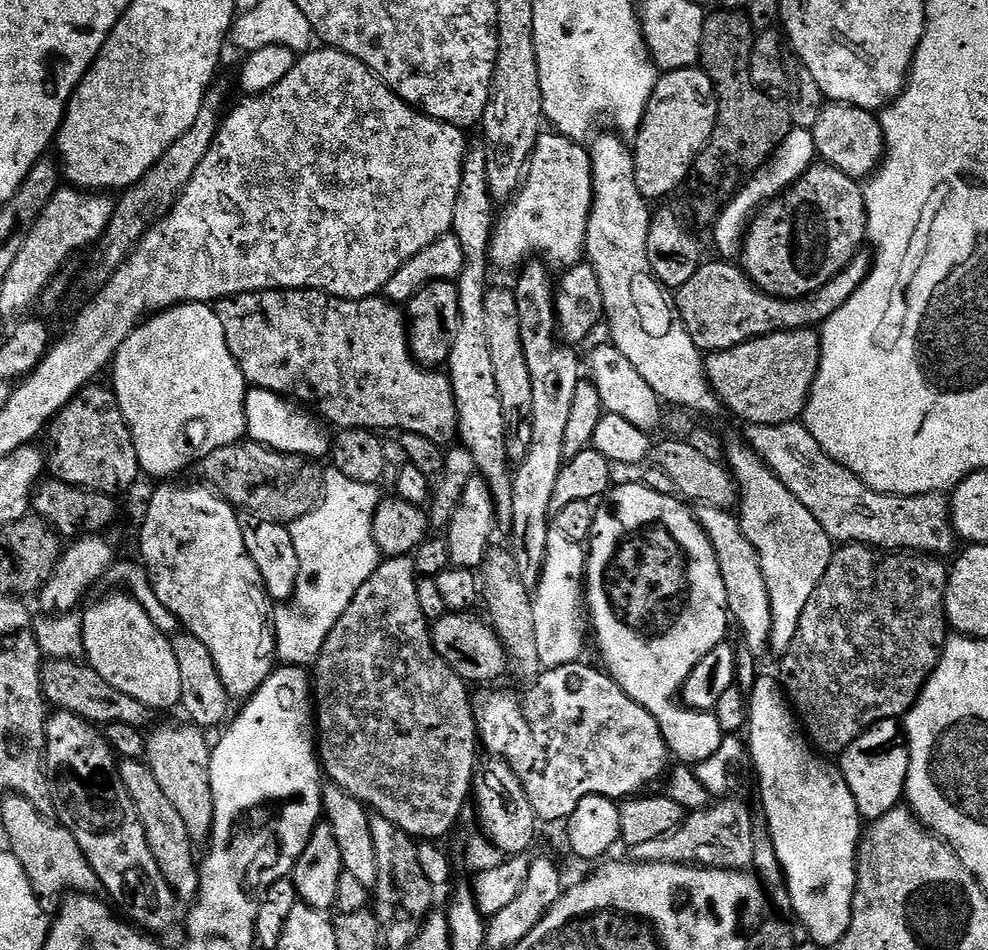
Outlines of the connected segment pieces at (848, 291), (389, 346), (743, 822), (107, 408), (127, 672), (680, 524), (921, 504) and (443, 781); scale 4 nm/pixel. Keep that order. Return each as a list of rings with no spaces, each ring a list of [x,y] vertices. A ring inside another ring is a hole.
[[[864,250],[857,252],[856,257],[838,275],[826,282],[826,286],[793,300],[764,292],[735,263],[704,262],[697,273],[675,293],[674,308],[697,348],[708,354],[725,352],[728,348],[771,332],[789,332],[799,328],[819,329],[837,310],[846,306],[846,302],[850,302],[852,295],[860,289],[872,271],[874,260],[866,253]]]
[[[266,288],[258,292],[225,296],[215,305],[215,310],[222,322],[222,330],[226,334],[226,346],[230,346],[230,354],[234,354],[234,358],[240,364],[244,379],[251,387],[265,388],[282,397],[291,398],[301,405],[311,406],[329,425],[337,424],[335,427],[340,430],[345,428],[371,428],[373,430],[400,428],[401,433],[422,434],[441,446],[447,445],[449,443],[447,440],[457,435],[455,396],[449,377],[443,371],[429,370],[417,364],[408,346],[405,313],[391,300],[376,296],[368,296],[365,300],[343,300],[340,296],[329,296],[328,293],[318,292],[314,288]]]
[[[720,798],[700,811],[693,811],[684,823],[669,836],[654,838],[654,842],[642,842],[642,846],[630,849],[631,859],[642,864],[694,864],[701,868],[730,868],[748,870],[753,867],[755,842],[758,830],[752,825],[752,812],[736,798]]]
[[[93,382],[82,389],[52,421],[47,436],[56,447],[52,453],[47,453],[47,467],[55,479],[71,484],[73,488],[89,488],[112,498],[115,492],[124,492],[135,486],[136,479],[141,479],[132,435],[111,387],[104,385],[103,388],[100,382]]]
[[[120,592],[102,597],[82,615],[87,663],[106,678],[110,686],[148,708],[177,707],[182,698],[182,670],[178,670],[178,658],[174,658],[172,641],[158,630],[158,626],[154,626],[154,622],[150,622],[150,614],[142,610],[133,596]]]
[[[636,482],[636,484],[624,484],[619,488],[619,486],[613,487],[611,491],[607,493],[606,499],[599,505],[601,506],[600,509],[597,510],[596,512],[596,517],[593,518],[592,520],[592,541],[587,541],[586,544],[586,555],[588,557],[588,567],[587,571],[590,573],[590,584],[592,587],[592,584],[596,588],[601,588],[602,591],[597,594],[597,596],[592,596],[589,595],[586,600],[586,616],[587,619],[590,621],[590,628],[592,631],[592,628],[594,631],[596,631],[596,644],[598,647],[600,647],[600,652],[602,655],[604,655],[604,664],[603,667],[606,669],[607,673],[609,676],[612,677],[613,680],[615,680],[616,685],[619,688],[624,689],[624,693],[626,693],[631,700],[634,702],[638,702],[638,706],[642,706],[647,712],[650,713],[650,715],[655,718],[656,720],[659,720],[661,725],[663,725],[664,729],[664,740],[668,744],[668,751],[671,753],[673,757],[676,756],[678,759],[677,761],[683,762],[685,765],[689,766],[695,766],[697,764],[700,764],[703,762],[706,758],[710,758],[712,755],[715,754],[715,752],[718,750],[718,746],[722,746],[722,742],[724,741],[725,738],[725,732],[720,729],[715,722],[708,722],[708,724],[704,724],[704,720],[706,720],[705,713],[702,712],[693,712],[691,708],[685,706],[683,703],[678,702],[678,693],[683,689],[684,683],[686,682],[686,678],[688,675],[692,673],[694,670],[694,666],[698,666],[698,662],[702,662],[702,658],[706,658],[706,654],[710,654],[710,650],[714,650],[714,646],[718,646],[719,644],[725,643],[726,637],[724,636],[728,632],[728,624],[730,628],[730,613],[728,611],[728,600],[726,598],[726,586],[722,582],[722,578],[720,577],[720,567],[718,566],[718,558],[714,554],[714,550],[712,549],[712,543],[709,542],[708,536],[703,530],[700,528],[700,524],[696,521],[693,509],[691,507],[688,507],[686,509],[683,508],[685,505],[683,503],[676,504],[678,502],[676,496],[658,496],[655,495],[653,492],[647,488],[647,486],[644,485],[643,482]],[[678,719],[680,720],[683,724],[672,724],[675,722],[675,720]]]
[[[803,423],[762,424],[747,429],[747,443],[768,463],[768,468],[787,486],[794,498],[818,518],[822,530],[833,542],[846,544],[866,544],[869,548],[881,550],[903,550],[917,554],[931,554],[937,558],[947,557],[947,552],[958,543],[956,531],[952,528],[952,510],[947,495],[938,492],[927,492],[921,496],[885,496],[875,492],[858,479],[850,469],[842,466],[830,454],[822,450],[822,446],[805,428]]]
[[[393,556],[381,559],[380,564],[362,582],[358,594],[346,606],[342,618],[330,630],[326,642],[322,646],[320,655],[314,661],[314,723],[318,729],[318,755],[323,771],[333,785],[344,789],[353,798],[367,806],[375,815],[390,818],[394,826],[398,826],[408,836],[419,838],[424,842],[436,842],[439,836],[444,836],[460,820],[464,810],[464,803],[469,803],[474,792],[474,781],[478,775],[476,764],[476,748],[478,752],[478,729],[474,704],[468,701],[469,685],[440,657],[432,641],[430,622],[422,614],[422,606],[418,606],[418,577],[415,559],[407,556]]]

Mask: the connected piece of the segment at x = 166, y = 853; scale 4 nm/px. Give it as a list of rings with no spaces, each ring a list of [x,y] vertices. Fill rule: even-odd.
[[[124,760],[120,764],[120,777],[126,790],[130,790],[130,798],[134,798],[134,806],[146,830],[146,842],[150,842],[150,854],[154,854],[158,870],[162,870],[166,882],[177,897],[195,897],[200,886],[198,856],[192,853],[194,843],[186,830],[186,822],[182,822],[178,810],[174,810],[170,798],[166,798],[162,791],[162,786],[158,786],[158,778],[154,778],[144,760]]]

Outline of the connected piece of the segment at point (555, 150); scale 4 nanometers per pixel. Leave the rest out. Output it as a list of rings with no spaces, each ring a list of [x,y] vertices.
[[[545,131],[536,139],[536,149],[532,151],[523,181],[505,208],[508,209],[501,216],[499,213],[492,230],[490,260],[495,267],[497,264],[500,268],[516,270],[533,258],[543,258],[552,266],[561,264],[564,270],[581,263],[586,256],[588,219],[592,209],[592,158],[589,149],[569,136]]]

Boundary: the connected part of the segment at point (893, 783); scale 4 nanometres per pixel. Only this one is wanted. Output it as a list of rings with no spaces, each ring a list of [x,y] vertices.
[[[882,720],[868,728],[838,760],[838,767],[854,794],[860,815],[868,822],[882,818],[901,803],[909,766],[908,742],[896,720]]]

